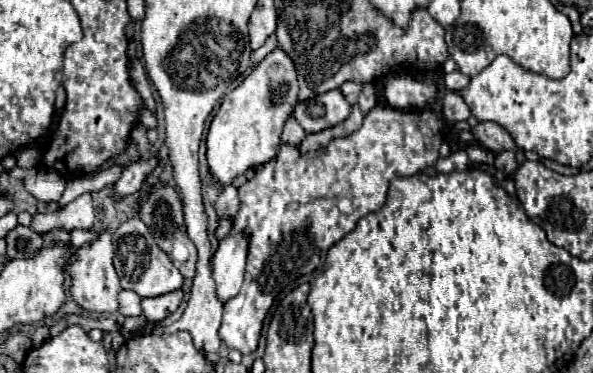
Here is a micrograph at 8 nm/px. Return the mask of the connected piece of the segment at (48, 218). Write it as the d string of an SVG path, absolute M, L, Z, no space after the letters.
M82 194L76 200L68 202L64 208L60 208L58 212L46 212L46 214L36 212L32 216L30 228L38 234L46 234L52 228L90 230L94 226L94 222L96 222L96 214L92 208L92 198L90 198L90 194Z

